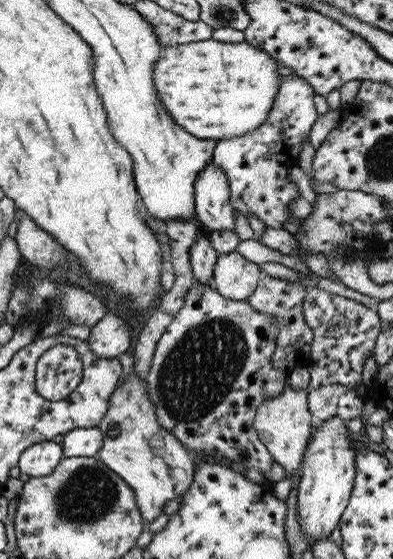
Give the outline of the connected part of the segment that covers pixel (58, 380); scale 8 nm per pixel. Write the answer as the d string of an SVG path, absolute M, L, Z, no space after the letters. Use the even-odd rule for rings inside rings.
M49 347L35 363L35 390L51 402L64 401L81 381L82 364L72 347Z

